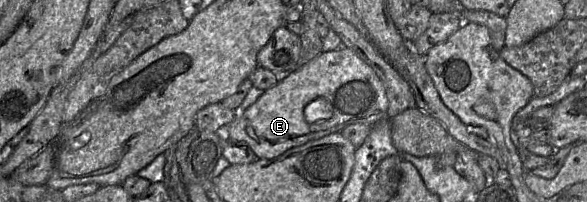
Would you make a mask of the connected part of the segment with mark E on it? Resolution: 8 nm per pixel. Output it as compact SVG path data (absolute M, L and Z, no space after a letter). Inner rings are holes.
M341 46L334 51L321 52L303 66L280 76L277 84L265 90L246 110L239 112L234 121L223 130L223 133L229 139L247 144L258 159L273 159L288 149L332 133L341 132L345 127L354 123L373 126L387 117L388 105L385 87L373 68L353 50ZM316 99L324 99L329 104L331 116L326 120L309 123L305 119L304 109Z

